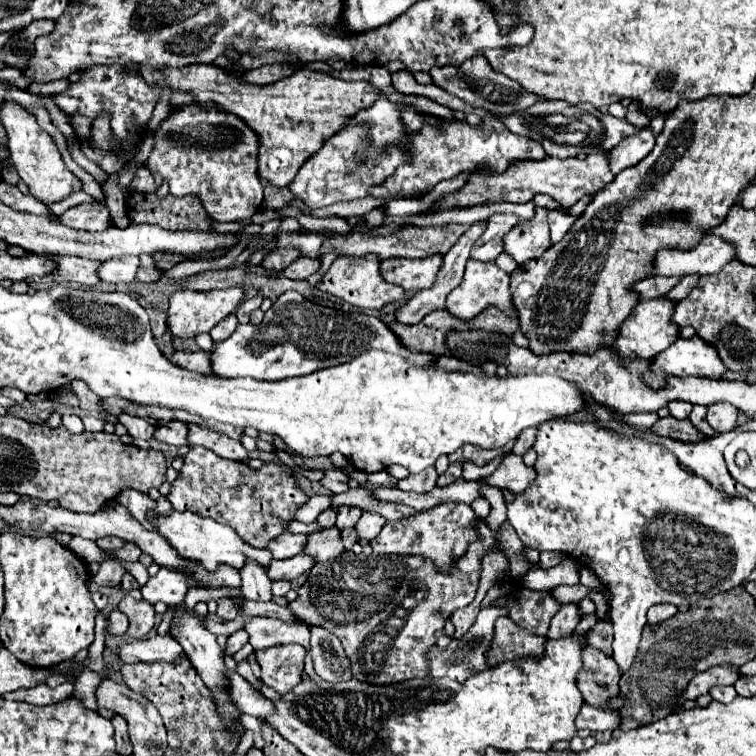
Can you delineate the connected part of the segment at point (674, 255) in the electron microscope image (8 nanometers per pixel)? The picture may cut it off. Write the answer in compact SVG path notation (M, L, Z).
M705 235L695 249L661 249L655 257L655 267L651 275L711 275L721 271L725 263L737 257L737 247L733 243L717 237Z

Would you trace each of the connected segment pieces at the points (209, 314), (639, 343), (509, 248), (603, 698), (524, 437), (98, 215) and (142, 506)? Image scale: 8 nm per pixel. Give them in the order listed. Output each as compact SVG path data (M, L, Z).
M235 285L229 289L211 289L211 291L189 291L189 289L181 289L177 293L173 293L171 301L169 301L169 317L167 317L167 325L169 331L175 337L195 337L197 333L203 331L211 331L223 317L227 317L229 313L233 313L237 309L237 305L243 301L243 287Z
M645 299L641 301L633 313L623 321L619 329L619 337L613 343L613 349L617 349L621 355L639 355L643 359L651 359L657 353L665 351L671 343L679 339L679 327L673 323L673 307L677 303L669 303L669 299Z
M535 207L533 219L521 219L513 231L509 231L503 239L505 253L511 255L519 265L541 257L545 249L551 247L549 239L549 209Z
M587 645L583 651L583 665L585 667L577 677L577 687L583 699L591 707L611 711L611 701L617 697L621 677L621 669L617 667L615 659Z
M527 427L525 431L521 431L521 435L517 437L511 453L517 453L517 455L523 455L527 449L533 447L535 443L535 437L537 437L537 427Z
M81 203L65 211L61 223L83 231L105 231L113 225L113 219L103 203Z
M125 489L125 491L121 491L121 495L117 495L117 501L123 507L127 507L131 511L131 515L145 525L145 529L153 529L151 523L147 521L147 513L151 509L155 509L155 501L147 493L141 493L137 489Z

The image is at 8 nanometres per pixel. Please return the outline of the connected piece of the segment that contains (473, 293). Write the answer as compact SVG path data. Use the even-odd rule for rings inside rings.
M469 259L463 281L459 283L459 287L455 287L451 291L451 299L447 299L447 311L459 319L469 321L471 317L479 315L489 305L501 307L505 313L509 313L513 309L513 301L511 301L511 293L509 293L509 275L505 271L501 271L493 261L481 263L481 261Z

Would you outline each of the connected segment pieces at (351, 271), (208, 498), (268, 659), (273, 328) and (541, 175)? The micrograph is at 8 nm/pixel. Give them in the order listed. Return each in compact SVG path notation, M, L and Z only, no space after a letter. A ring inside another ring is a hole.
M361 255L361 259L341 259L337 257L333 261L333 265L329 267L327 275L323 275L323 279L317 283L317 287L321 291L327 291L355 307L361 309L383 309L387 303L393 301L401 301L405 291L403 287L395 287L393 283L385 283L385 279L381 279L381 259L377 259L377 255Z
M191 447L167 499L173 509L211 517L221 525L233 527L245 543L263 549L283 533L283 525L293 519L295 509L307 501L307 495L295 485L295 477L283 465L269 463L257 471L245 463L221 459L203 447Z
M277 645L265 651L257 651L257 661L261 665L261 679L267 687L273 687L277 693L287 695L301 683L305 647L301 645Z
M285 291L265 313L259 325L239 325L229 339L215 343L211 351L211 365L213 373L219 377L279 381L347 363L369 349L405 355L401 339L397 339L397 335L393 335L393 331L389 331L389 327L379 317L337 311L311 303L297 291Z
M595 153L595 155L587 155L585 159L545 157L541 161L519 161L519 163L513 163L505 173L489 173L485 169L471 173L469 183L465 185L463 191L443 197L433 209L447 211L453 207L471 207L471 205L497 203L497 201L527 203L537 193L547 193L563 207L571 207L585 195L595 195L611 181L613 181L613 173L609 171L609 153Z

